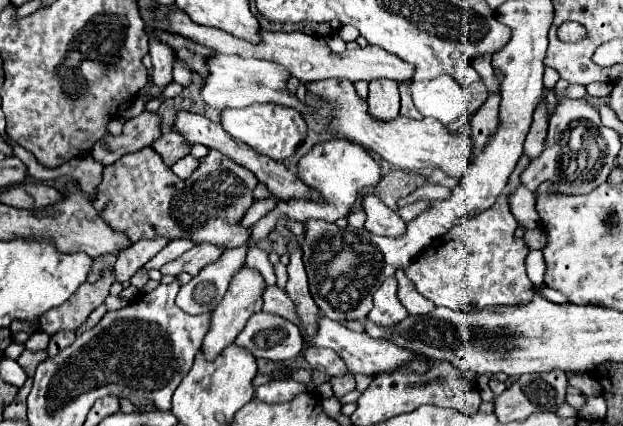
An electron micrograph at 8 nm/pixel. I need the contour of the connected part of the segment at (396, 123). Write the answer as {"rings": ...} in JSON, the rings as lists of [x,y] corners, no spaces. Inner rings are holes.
{"rings":[[[318,80],[308,82],[306,90],[322,98],[326,104],[332,106],[332,116],[328,120],[328,130],[342,138],[354,140],[356,144],[376,152],[384,160],[392,162],[396,168],[402,170],[424,170],[424,168],[442,168],[450,176],[462,178],[468,170],[470,156],[472,156],[472,138],[468,134],[450,134],[446,126],[442,126],[434,118],[412,120],[406,116],[398,116],[394,120],[374,120],[368,112],[368,102],[362,100],[350,80]]]}

